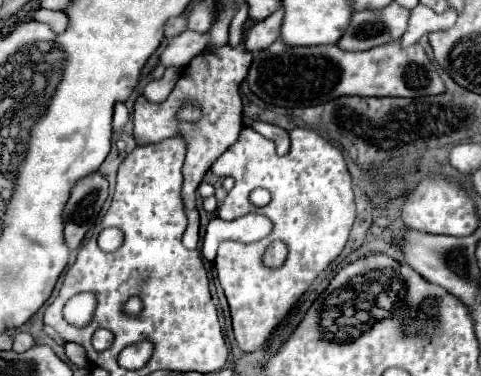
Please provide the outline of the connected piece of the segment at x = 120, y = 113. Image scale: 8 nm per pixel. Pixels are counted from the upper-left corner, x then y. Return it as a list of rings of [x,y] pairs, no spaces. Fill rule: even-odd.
[[[115,104],[115,110],[113,110],[113,128],[121,130],[125,126],[127,118],[129,118],[129,112],[127,112],[125,104]]]

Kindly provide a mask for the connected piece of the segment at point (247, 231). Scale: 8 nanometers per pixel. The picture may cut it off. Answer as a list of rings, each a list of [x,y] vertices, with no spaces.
[[[245,214],[233,222],[223,222],[219,218],[213,218],[207,226],[205,238],[203,238],[203,256],[213,262],[215,252],[221,240],[235,240],[235,242],[257,242],[265,238],[273,228],[271,220],[261,214]]]

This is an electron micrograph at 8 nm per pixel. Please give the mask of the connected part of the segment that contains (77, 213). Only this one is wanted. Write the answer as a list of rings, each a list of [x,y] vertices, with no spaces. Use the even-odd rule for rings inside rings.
[[[99,172],[81,178],[73,186],[71,198],[63,208],[63,224],[65,224],[63,236],[65,244],[71,250],[79,248],[79,244],[83,242],[85,234],[95,224],[97,214],[105,204],[107,196],[109,196],[109,184]]]

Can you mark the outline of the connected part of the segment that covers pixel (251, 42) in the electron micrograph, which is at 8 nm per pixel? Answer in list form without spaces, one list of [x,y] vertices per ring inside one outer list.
[[[279,8],[279,10],[273,12],[269,18],[253,24],[253,26],[247,30],[247,36],[245,36],[245,48],[255,54],[255,52],[265,50],[269,44],[273,44],[273,42],[279,38],[281,20],[283,20],[283,10]]]

